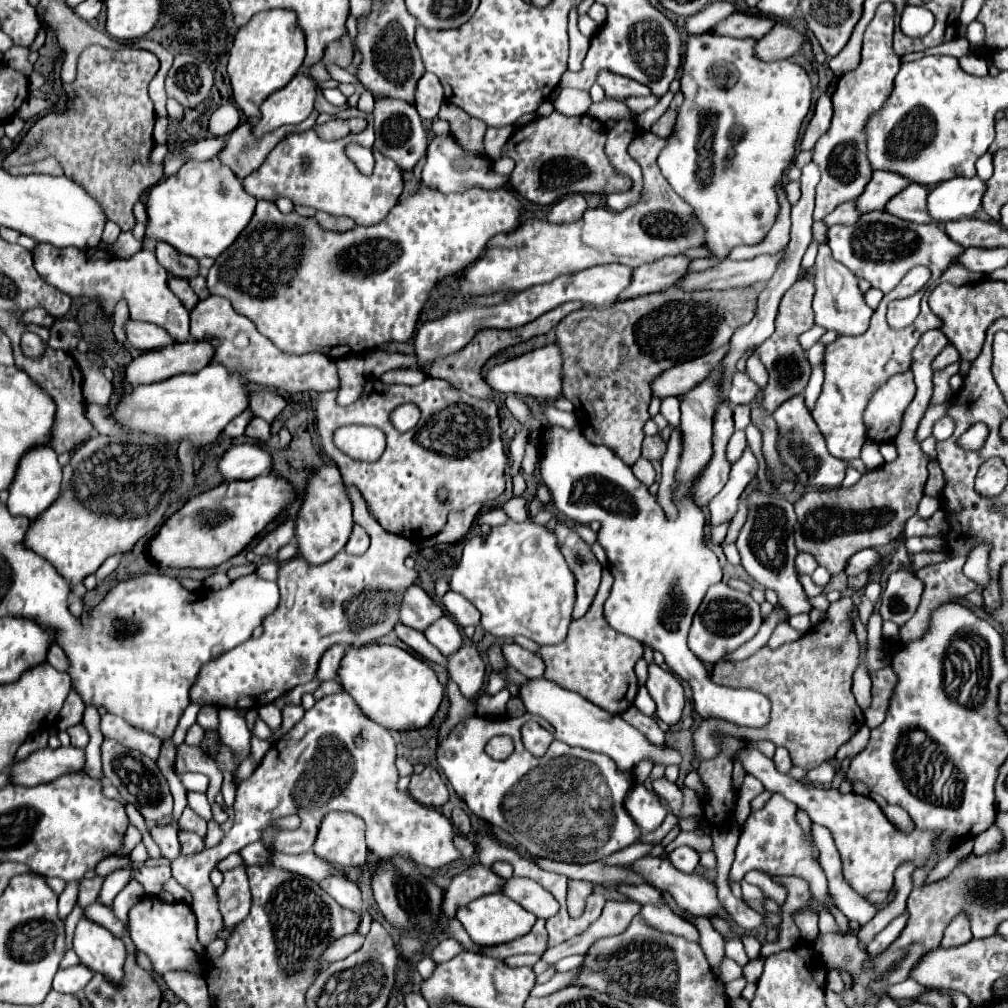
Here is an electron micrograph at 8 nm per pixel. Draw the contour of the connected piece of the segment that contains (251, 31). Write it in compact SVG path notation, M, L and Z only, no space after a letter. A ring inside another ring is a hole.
M272 9L252 17L248 25L238 29L228 61L228 75L232 81L236 107L248 119L258 119L264 99L270 93L282 89L298 73L304 55L304 33L296 25L296 15L292 11Z

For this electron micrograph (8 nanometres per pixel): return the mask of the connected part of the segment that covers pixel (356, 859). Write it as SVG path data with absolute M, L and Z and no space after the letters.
M330 811L318 829L314 853L332 865L362 867L368 861L366 823L362 817L344 817L354 813Z

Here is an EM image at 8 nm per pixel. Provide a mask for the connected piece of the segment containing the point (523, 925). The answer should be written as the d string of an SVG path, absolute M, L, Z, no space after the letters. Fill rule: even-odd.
M494 893L494 895L484 895L476 901L472 901L466 907L458 907L456 911L456 919L464 925L466 933L470 935L470 939L478 945L502 945L508 941L514 941L518 937L524 937L526 933L530 933L530 929L534 927L536 917L530 915L524 907L520 907L516 901L512 901L510 897L506 897L504 893Z

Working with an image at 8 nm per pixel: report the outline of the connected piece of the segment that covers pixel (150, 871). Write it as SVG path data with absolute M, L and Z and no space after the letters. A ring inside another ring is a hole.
M170 866L143 867L134 872L136 879L142 883L146 894L159 895L163 892L164 883L169 880L171 875ZM165 879L165 881L164 881Z

